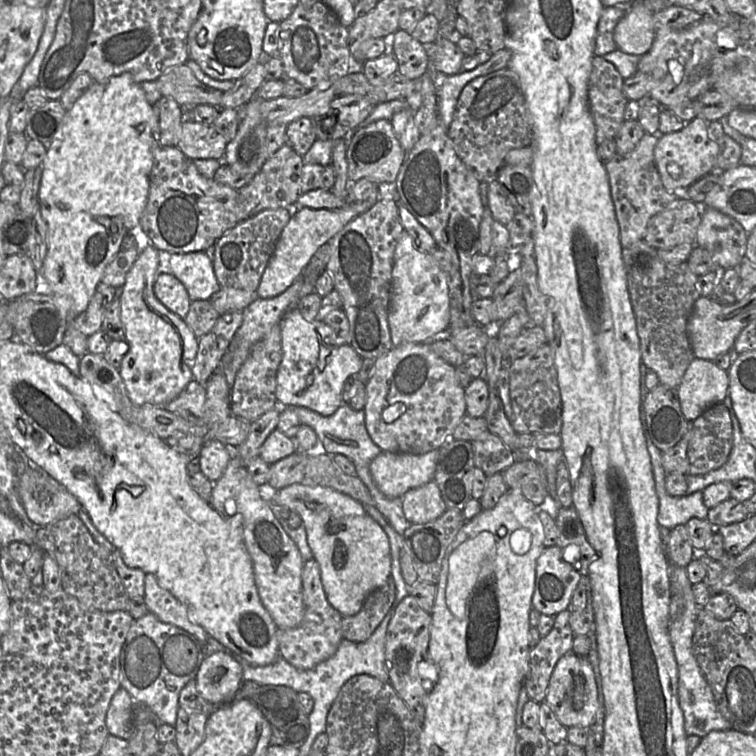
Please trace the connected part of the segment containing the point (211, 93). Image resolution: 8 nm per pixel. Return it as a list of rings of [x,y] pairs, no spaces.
[[[185,64],[170,68],[157,82],[161,94],[172,97],[183,109],[192,109],[202,104],[221,105],[223,92],[198,81]]]

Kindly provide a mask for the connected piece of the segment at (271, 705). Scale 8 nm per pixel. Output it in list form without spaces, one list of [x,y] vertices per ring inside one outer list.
[[[261,685],[249,698],[270,725],[269,745],[299,749],[307,740],[309,735],[309,719],[298,700],[297,694],[298,692],[287,686]]]

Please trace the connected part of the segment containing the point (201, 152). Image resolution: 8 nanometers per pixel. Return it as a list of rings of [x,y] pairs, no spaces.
[[[185,120],[177,147],[190,159],[221,159],[227,144],[214,124]]]

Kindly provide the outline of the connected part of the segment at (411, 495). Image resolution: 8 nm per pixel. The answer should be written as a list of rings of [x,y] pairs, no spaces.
[[[434,481],[409,490],[402,497],[402,508],[410,524],[425,524],[438,519],[447,510]]]

